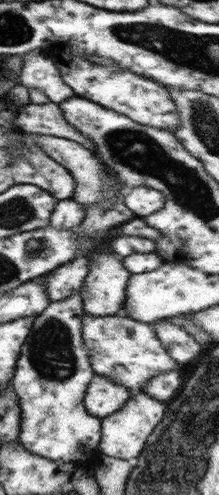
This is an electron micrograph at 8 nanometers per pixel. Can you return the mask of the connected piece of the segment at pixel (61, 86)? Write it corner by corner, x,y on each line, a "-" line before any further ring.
45,48
35,49
24,54
24,65
18,83
27,88
38,89
50,102
59,105
75,94
73,89
64,83
55,61
44,50

